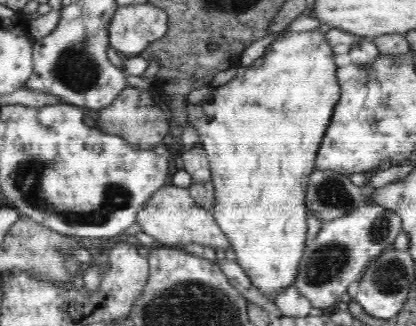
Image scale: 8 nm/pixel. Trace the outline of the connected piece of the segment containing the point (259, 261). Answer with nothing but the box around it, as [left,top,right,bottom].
[186,29,340,300]

